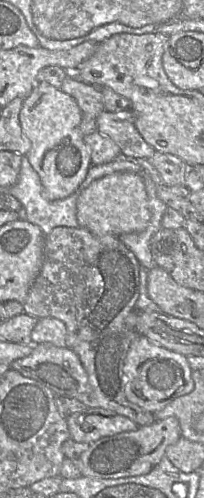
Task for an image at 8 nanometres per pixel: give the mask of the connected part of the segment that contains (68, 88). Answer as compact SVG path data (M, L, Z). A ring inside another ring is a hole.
M68 74L60 89L75 99L82 112L80 123L82 135L86 136L97 131L97 117L105 110L101 88L84 83L72 74Z

